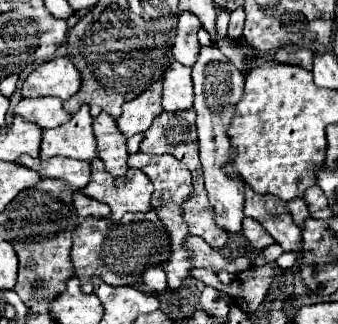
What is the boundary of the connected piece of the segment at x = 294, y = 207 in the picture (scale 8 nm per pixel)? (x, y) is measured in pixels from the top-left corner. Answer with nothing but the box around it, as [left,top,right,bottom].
[288,198,310,228]

